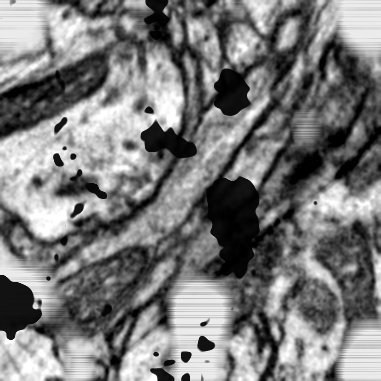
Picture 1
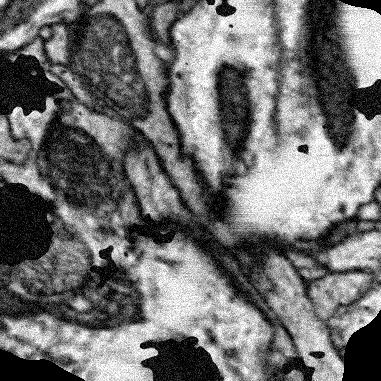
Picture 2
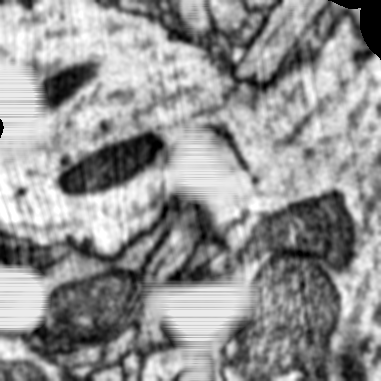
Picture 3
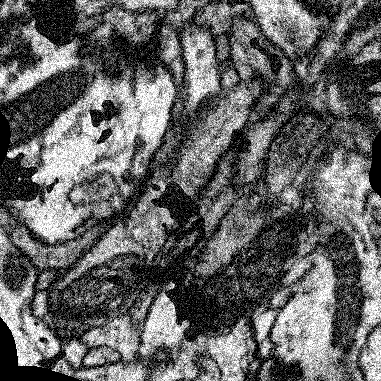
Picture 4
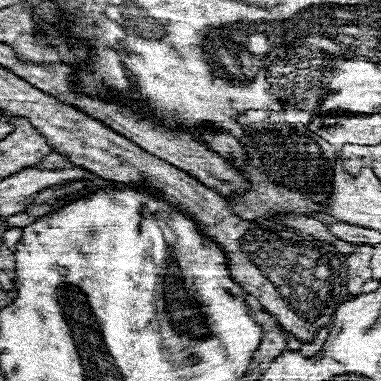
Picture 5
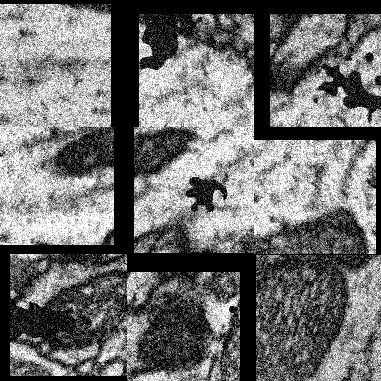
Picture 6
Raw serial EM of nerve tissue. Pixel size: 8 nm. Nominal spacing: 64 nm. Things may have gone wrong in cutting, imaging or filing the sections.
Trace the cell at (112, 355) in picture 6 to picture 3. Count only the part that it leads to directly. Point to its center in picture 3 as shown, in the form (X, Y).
(117, 348)

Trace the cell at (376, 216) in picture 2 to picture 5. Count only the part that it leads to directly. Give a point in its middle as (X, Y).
(12, 236)

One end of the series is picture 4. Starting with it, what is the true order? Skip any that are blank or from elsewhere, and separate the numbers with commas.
4, 1, 5, 2, 3, 6

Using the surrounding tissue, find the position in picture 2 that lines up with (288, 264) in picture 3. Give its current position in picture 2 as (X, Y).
(85, 265)

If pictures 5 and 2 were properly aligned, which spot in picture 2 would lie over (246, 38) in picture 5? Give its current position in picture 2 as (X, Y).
(87, 312)

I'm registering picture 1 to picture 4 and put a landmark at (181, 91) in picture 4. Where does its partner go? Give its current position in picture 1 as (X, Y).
(189, 101)

